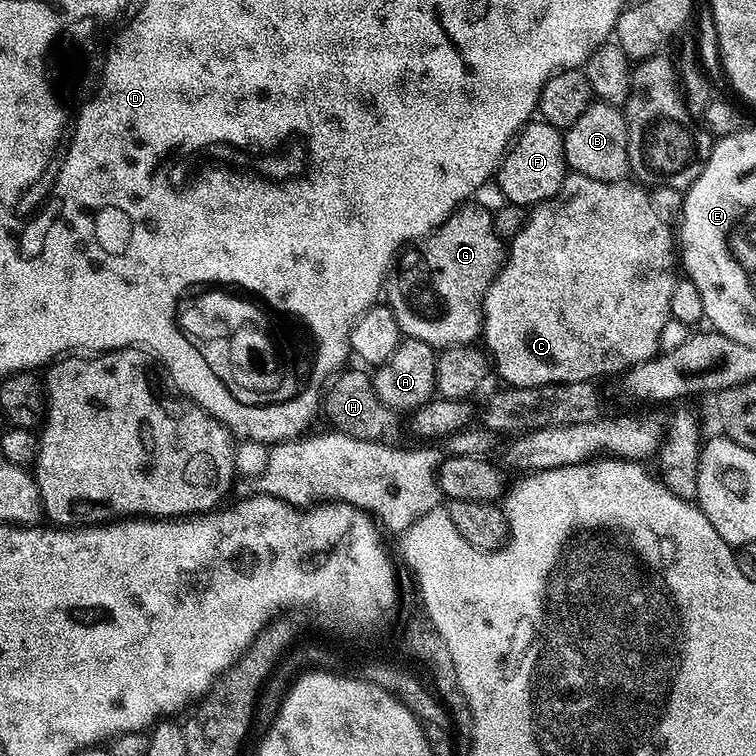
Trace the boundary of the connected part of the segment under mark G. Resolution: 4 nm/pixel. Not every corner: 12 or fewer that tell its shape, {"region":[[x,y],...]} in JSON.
{"region":[[459,205],[382,281],[401,333],[471,345],[506,259],[492,212]]}

